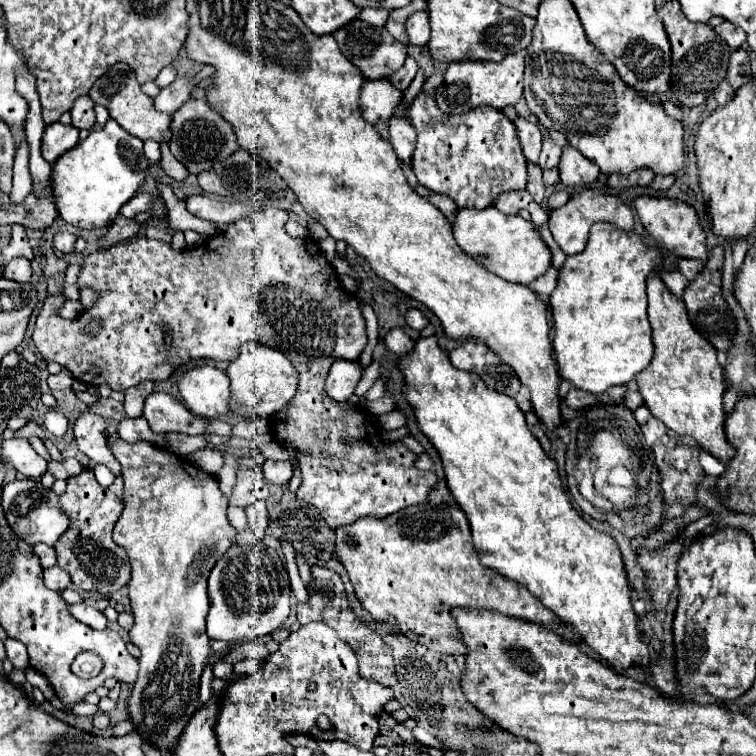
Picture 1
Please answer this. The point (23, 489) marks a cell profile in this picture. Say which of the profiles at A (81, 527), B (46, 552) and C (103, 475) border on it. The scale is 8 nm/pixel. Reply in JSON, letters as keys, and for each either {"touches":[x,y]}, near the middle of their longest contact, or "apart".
{"A":{"touches":[67,519]},"B":{"touches":[43,543]},"C":"apart"}

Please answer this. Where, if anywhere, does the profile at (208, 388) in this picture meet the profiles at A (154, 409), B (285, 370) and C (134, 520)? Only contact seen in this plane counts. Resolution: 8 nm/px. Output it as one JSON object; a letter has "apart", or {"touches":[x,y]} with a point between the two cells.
{"A":{"touches":[195,413]},"B":{"touches":[230,391]},"C":"apart"}

